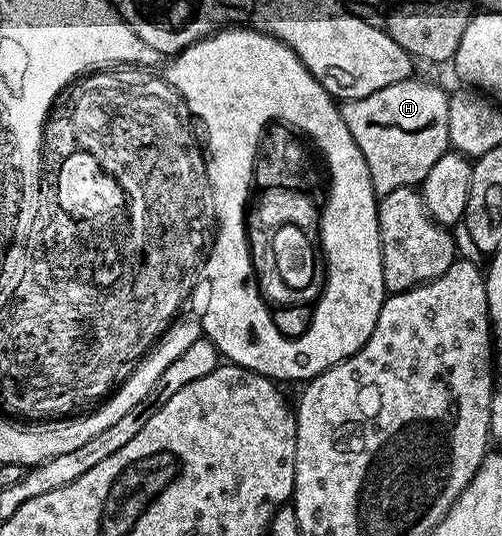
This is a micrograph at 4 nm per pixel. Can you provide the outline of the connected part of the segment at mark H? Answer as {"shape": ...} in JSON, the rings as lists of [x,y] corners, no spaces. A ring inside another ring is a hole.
{"shape":[[[416,79],[387,84],[366,98],[345,100],[339,105],[346,130],[350,130],[354,142],[358,142],[358,150],[362,150],[362,158],[366,158],[377,197],[390,194],[390,190],[423,185],[434,162],[450,148],[449,93],[436,84]]]}

